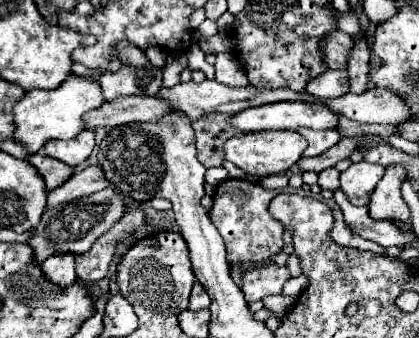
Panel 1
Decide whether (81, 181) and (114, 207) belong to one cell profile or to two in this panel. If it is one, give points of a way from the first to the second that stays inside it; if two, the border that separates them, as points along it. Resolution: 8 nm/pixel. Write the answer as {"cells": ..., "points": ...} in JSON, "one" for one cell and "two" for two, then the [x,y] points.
{"cells":"two","points":[[47,207],[64,205],[72,202],[72,200],[95,194],[112,186]]}

